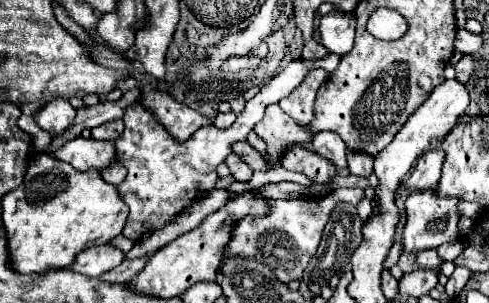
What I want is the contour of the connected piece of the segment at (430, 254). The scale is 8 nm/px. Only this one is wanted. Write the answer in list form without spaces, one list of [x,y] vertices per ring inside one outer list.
[[[425,249],[425,251],[419,251],[417,253],[417,263],[421,267],[439,267],[441,265],[441,259],[437,255],[437,249]]]

